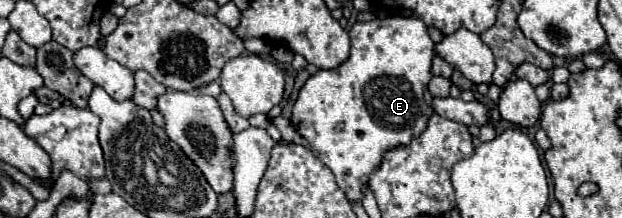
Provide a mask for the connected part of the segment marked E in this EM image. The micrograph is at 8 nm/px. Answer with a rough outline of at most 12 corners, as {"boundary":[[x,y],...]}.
{"boundary":[[415,16],[357,22],[291,122],[363,200],[383,154],[433,114]]}

